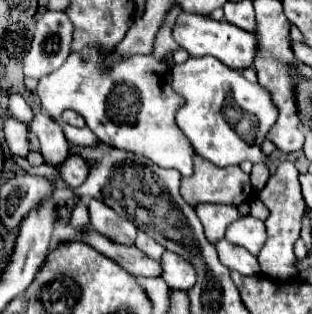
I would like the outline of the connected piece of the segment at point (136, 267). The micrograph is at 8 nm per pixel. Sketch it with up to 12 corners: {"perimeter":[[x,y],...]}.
{"perimeter":[[93,229],[81,239],[131,275],[161,275],[159,261]]}

